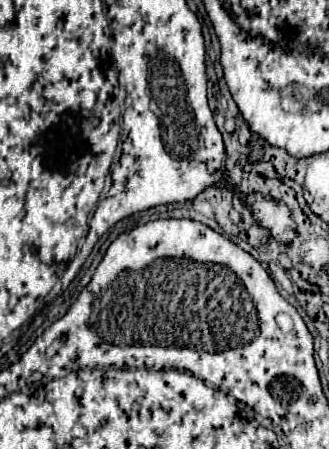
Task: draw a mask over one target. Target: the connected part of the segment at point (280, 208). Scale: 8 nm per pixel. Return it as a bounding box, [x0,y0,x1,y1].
[253,196,297,242]

